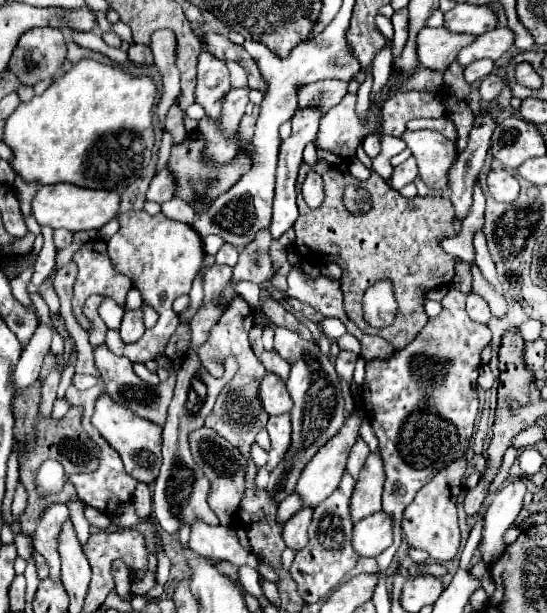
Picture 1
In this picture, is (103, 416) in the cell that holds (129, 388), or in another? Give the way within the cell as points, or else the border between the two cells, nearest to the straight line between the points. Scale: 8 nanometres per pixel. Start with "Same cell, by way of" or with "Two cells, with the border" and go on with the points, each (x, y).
Two cells, with the border (105, 393), (108, 393), (108, 396), (113, 401), (127, 406), (127, 409), (132, 410), (134, 414), (163, 426)

